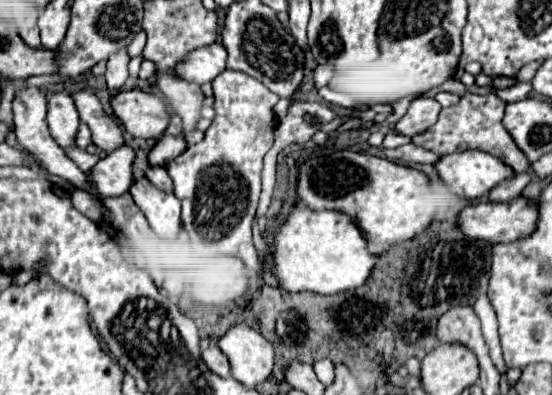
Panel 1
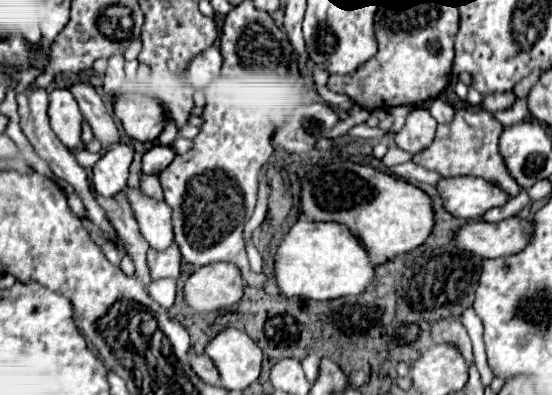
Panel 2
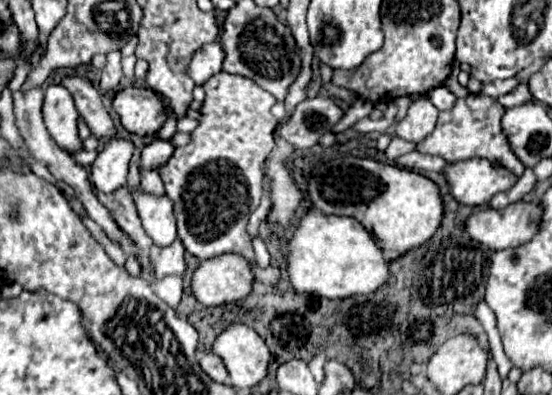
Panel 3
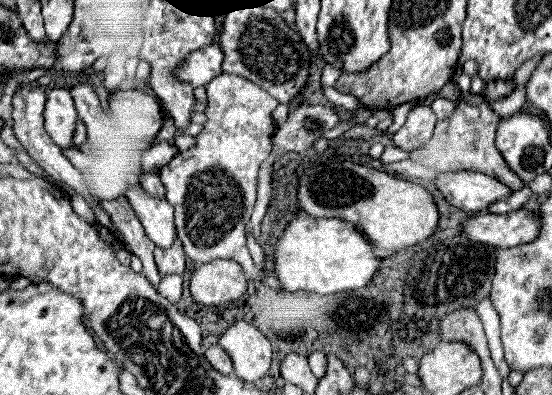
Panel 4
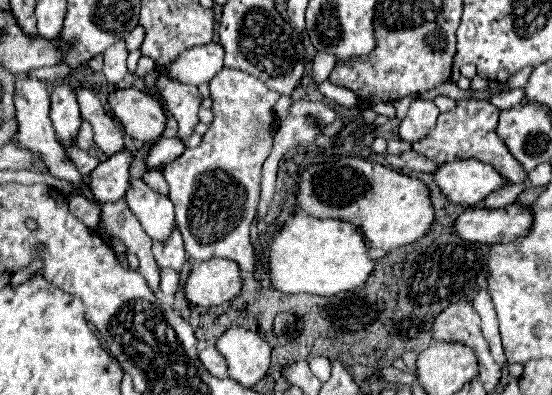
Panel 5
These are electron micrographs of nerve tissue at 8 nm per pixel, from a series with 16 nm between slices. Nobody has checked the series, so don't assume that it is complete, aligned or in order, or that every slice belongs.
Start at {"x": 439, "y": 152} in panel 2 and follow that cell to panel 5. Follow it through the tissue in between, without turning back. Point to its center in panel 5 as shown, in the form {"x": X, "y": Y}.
{"x": 470, "y": 131}

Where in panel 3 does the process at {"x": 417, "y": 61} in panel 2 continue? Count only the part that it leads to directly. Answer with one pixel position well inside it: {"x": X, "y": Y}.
{"x": 419, "y": 15}

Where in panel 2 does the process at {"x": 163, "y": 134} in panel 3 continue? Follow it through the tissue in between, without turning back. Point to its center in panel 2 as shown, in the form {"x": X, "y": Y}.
{"x": 170, "y": 133}

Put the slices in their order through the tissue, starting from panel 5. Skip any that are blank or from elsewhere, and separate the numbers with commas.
5, 1, 4, 2, 3

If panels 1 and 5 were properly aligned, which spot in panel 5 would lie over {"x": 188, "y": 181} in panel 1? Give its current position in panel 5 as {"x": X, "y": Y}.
{"x": 183, "y": 185}

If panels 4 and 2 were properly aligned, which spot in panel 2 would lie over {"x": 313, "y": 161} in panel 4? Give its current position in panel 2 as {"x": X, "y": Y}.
{"x": 314, "y": 161}

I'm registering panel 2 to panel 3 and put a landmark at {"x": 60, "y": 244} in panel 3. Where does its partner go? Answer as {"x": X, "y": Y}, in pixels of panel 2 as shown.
{"x": 55, "y": 240}

